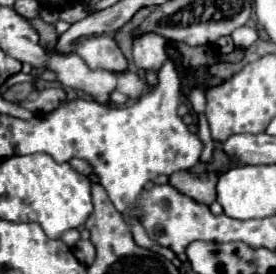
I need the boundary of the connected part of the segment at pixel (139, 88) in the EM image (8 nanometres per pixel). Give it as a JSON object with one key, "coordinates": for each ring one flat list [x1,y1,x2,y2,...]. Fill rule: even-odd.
{"coordinates":[[117,75,117,91,127,97,139,97,143,95,143,81,139,75]]}

